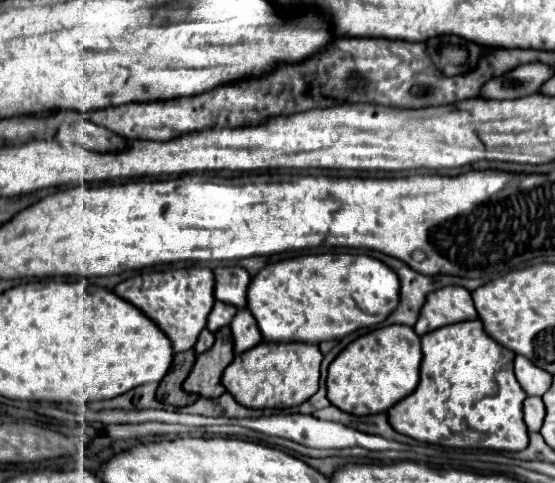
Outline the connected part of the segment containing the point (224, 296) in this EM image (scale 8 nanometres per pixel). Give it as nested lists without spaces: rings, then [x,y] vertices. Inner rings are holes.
[[[235,266],[235,268],[215,268],[215,288],[213,294],[217,300],[225,304],[233,304],[237,308],[245,308],[247,304],[247,286],[249,286],[249,274],[247,270]]]

